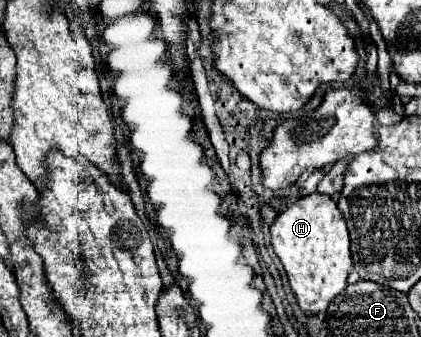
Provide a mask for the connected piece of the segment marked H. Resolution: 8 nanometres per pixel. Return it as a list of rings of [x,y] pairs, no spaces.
[[[318,191],[300,197],[274,219],[270,233],[272,247],[284,265],[300,309],[304,313],[324,311],[328,303],[346,287],[348,273],[352,271],[350,235],[336,201]]]

